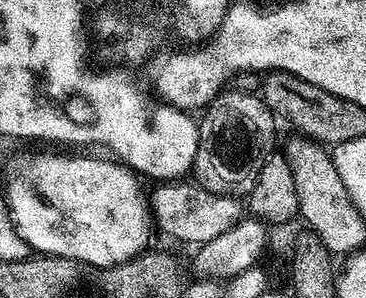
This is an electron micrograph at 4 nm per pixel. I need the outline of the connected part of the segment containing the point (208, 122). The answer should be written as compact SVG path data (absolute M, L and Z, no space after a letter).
M222 92L215 100L213 97L198 120L198 145L192 169L198 187L235 198L241 197L241 192L249 194L264 162L275 155L274 123L276 117L261 95Z

